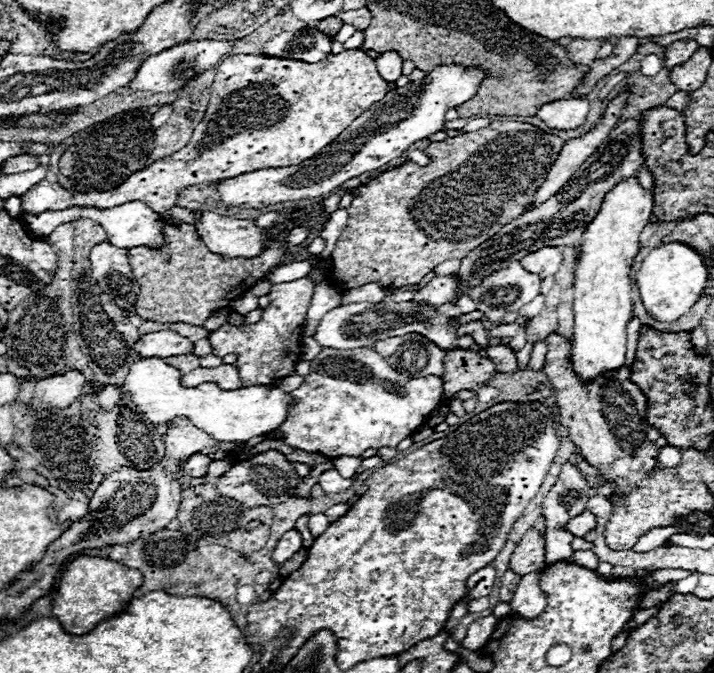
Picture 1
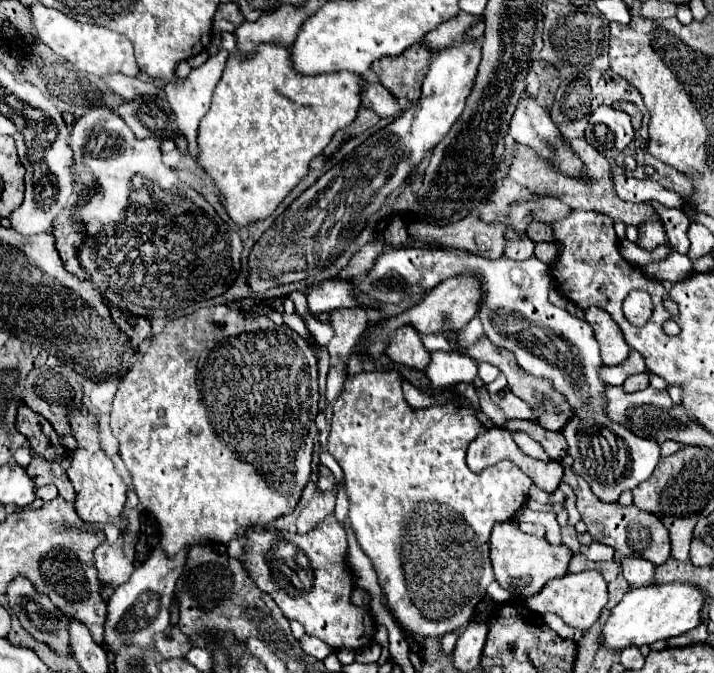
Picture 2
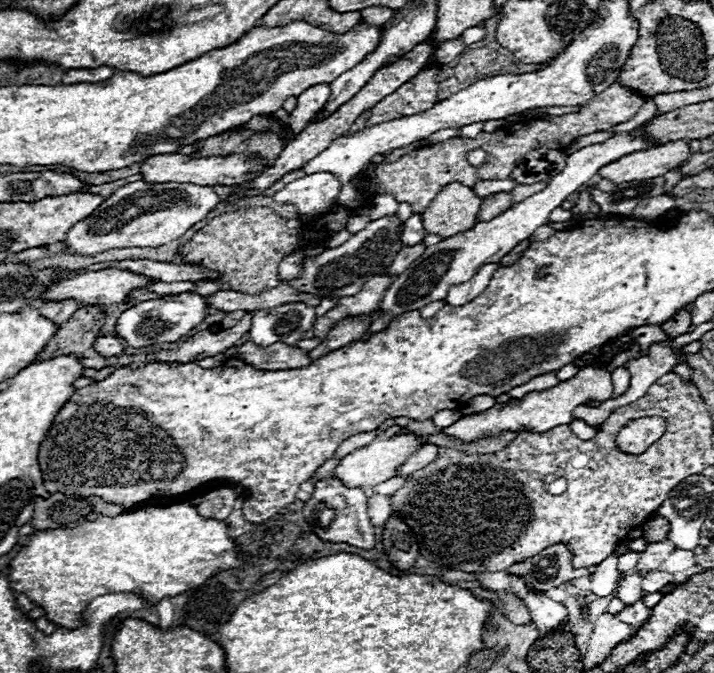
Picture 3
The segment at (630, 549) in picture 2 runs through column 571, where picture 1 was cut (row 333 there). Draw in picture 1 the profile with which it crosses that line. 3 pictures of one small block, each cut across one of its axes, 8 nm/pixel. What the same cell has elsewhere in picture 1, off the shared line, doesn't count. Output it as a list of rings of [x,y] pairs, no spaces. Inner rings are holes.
[[[481,320],[460,326],[457,334],[458,336],[470,334],[474,338],[475,343],[483,348],[488,347],[490,344],[490,338],[488,338],[488,334],[486,334],[486,329],[484,329],[484,325]]]

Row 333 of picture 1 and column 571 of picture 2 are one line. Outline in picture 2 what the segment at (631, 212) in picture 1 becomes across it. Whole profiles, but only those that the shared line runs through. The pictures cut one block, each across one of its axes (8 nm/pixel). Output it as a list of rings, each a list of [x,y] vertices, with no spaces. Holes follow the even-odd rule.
[[[588,570],[588,572],[578,572],[578,574],[566,574],[562,578],[554,578],[550,582],[546,582],[544,590],[540,590],[534,596],[524,598],[526,606],[532,608],[534,612],[546,614],[546,612],[554,612],[558,614],[568,626],[574,626],[578,630],[588,630],[600,616],[600,610],[604,608],[604,604],[608,602],[608,592],[606,592],[606,580],[602,578],[602,574],[598,574],[596,570]]]

